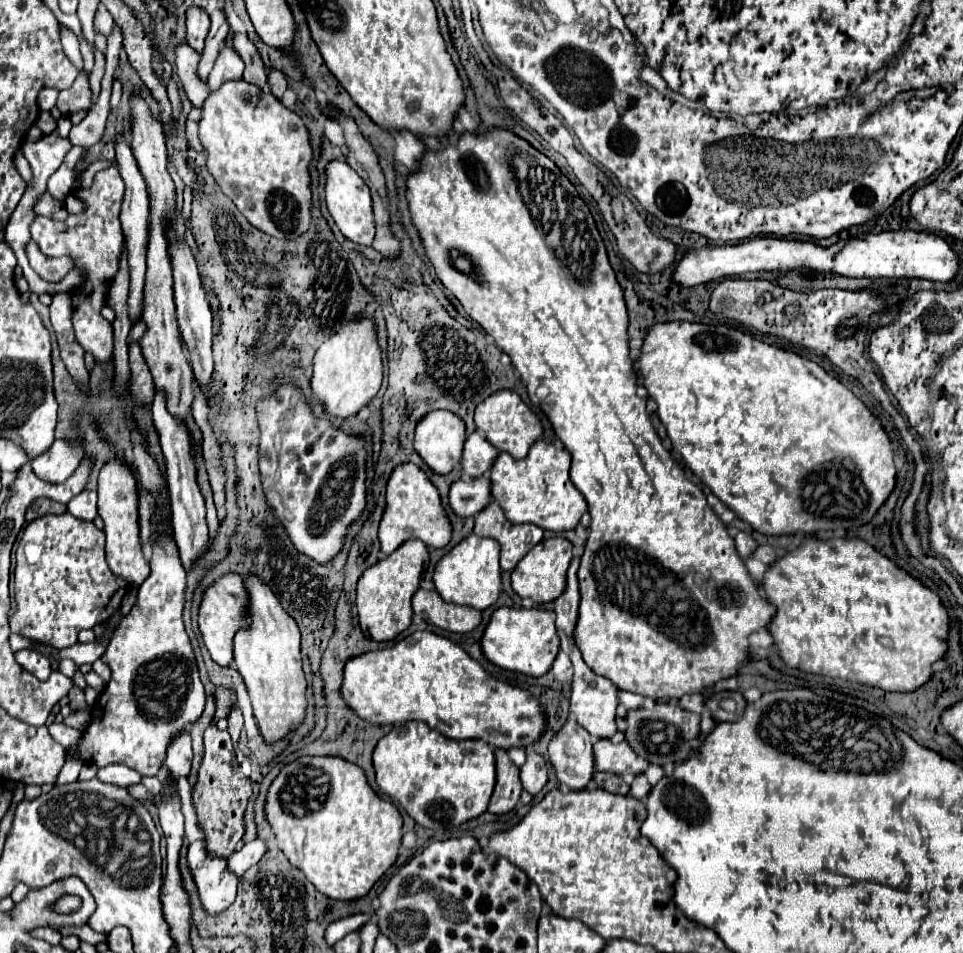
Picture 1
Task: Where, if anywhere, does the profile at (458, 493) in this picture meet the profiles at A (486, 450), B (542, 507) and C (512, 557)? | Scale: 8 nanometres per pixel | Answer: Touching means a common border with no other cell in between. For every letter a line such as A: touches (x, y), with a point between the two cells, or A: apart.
A: touches (474, 477)
B: touches (490, 485)
C: touches (481, 510)

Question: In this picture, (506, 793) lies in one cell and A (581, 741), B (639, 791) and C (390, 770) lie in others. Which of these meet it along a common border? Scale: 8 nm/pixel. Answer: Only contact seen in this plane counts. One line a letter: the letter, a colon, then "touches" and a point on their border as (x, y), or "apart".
A: apart
B: apart
C: touches (495, 779)

